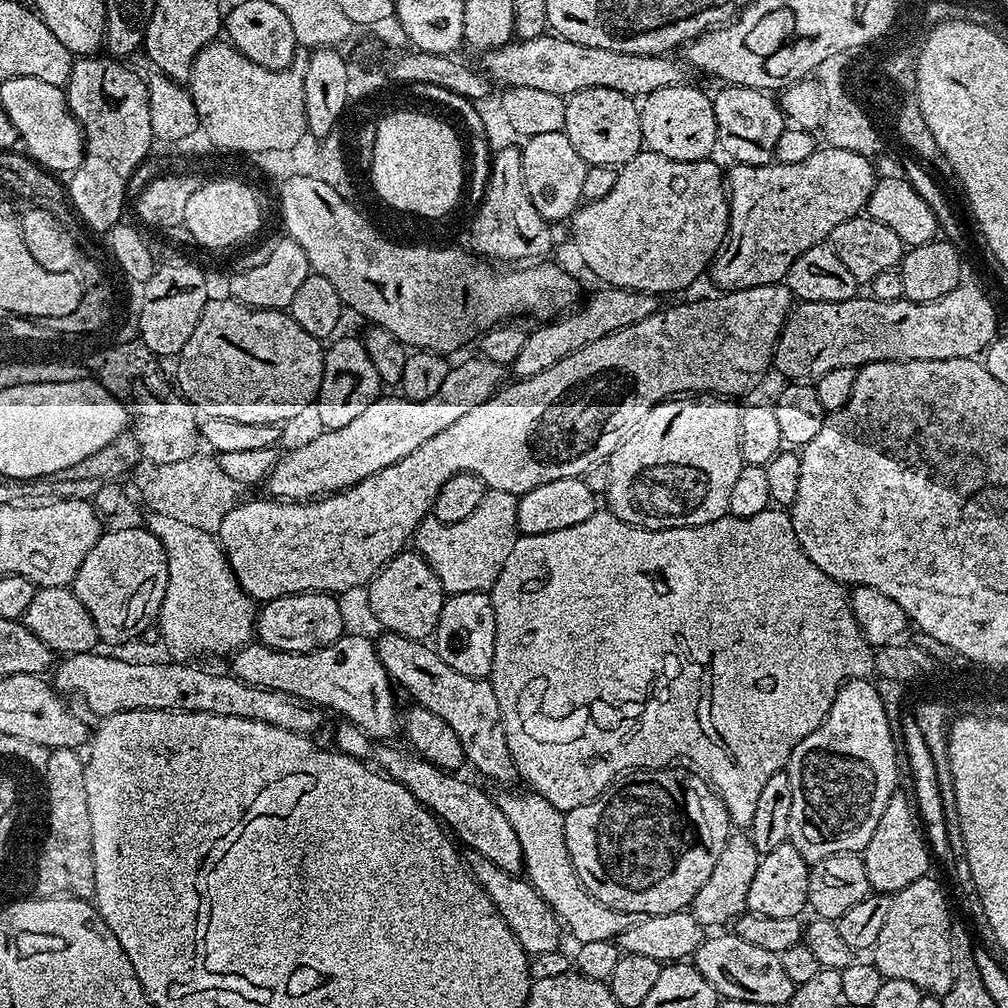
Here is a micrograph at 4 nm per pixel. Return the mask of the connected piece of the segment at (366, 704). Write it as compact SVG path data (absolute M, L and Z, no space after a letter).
M345 634L337 638L334 642L330 642L330 646L322 646L313 652L287 652L286 650L274 650L270 646L266 646L259 642L249 642L245 644L243 648L231 653L230 661L231 660L231 675L238 677L242 682L246 682L250 686L265 688L266 690L278 690L279 692L285 692L286 694L294 694L298 698L308 700L310 703L315 704L324 710L330 708L332 711L337 712L337 714L340 715L340 718L343 718L349 724L358 726L366 735L372 737L372 739L377 742L391 741L393 739L392 735L394 735L395 732L397 735L397 733L401 731L402 716L399 711L396 713L396 696L392 693L392 688L394 689L394 681L392 677L389 676L388 671L382 666L382 662L378 658L375 643L373 643L371 639L367 640L364 636L351 636L351 634Z

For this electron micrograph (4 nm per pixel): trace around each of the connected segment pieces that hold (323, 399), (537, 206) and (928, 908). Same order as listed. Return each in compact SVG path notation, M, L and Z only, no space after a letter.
M344 336L341 340L333 339L332 345L327 345L324 354L324 369L320 392L314 401L316 420L321 429L347 426L348 423L358 418L370 402L374 402L382 392L382 381L378 370L374 370L374 362L370 362L370 354L364 349L363 339Z
M564 131L534 134L523 141L520 157L526 194L534 210L549 222L567 221L582 203L582 182L589 169L578 150L574 150L570 138Z
M931 875L918 878L918 882L910 882L910 886L892 896L890 914L886 914L878 942L870 949L870 960L885 980L902 978L902 982L914 982L914 986L918 986L921 992L929 996L943 998L956 977L954 931L952 932L952 916L948 913L948 896L944 893L943 886L932 879Z

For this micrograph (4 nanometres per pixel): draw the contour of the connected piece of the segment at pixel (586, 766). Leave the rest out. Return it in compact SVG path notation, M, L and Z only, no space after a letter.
M770 506L766 511L754 514L750 518L726 515L720 520L712 523L704 523L696 527L664 528L662 531L634 527L632 524L624 523L607 510L598 510L586 522L578 522L578 526L566 526L562 530L550 530L550 534L523 534L517 535L514 542L514 550L506 558L506 566L502 566L502 574L494 582L490 590L492 605L494 606L494 622L496 623L496 637L494 638L494 666L492 667L491 682L494 694L498 698L500 707L500 724L504 727L506 734L506 746L510 746L510 758L516 767L516 775L521 781L525 780L527 787L537 792L550 806L554 806L562 813L574 810L578 806L586 806L596 796L600 795L613 780L621 774L638 768L667 768L673 762L680 759L689 760L691 767L698 770L699 775L714 789L717 796L726 806L729 821L736 824L737 829L744 830L749 827L754 818L754 810L758 806L758 797L762 794L762 786L770 779L770 774L781 771L787 765L790 754L806 734L810 734L826 718L838 690L846 680L862 680L873 675L873 649L870 647L866 637L860 633L858 622L852 613L852 605L845 589L837 580L830 579L802 550L798 538L794 534L791 515L779 507Z

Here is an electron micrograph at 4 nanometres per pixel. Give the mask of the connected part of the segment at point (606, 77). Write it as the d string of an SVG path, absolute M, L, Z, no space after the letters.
M545 34L529 40L513 39L511 44L485 51L483 56L483 67L493 81L501 80L501 85L508 88L530 87L563 98L573 96L583 88L609 88L633 98L643 98L654 90L679 84L682 80L679 66L667 55L622 54L618 50L582 46L555 34Z

